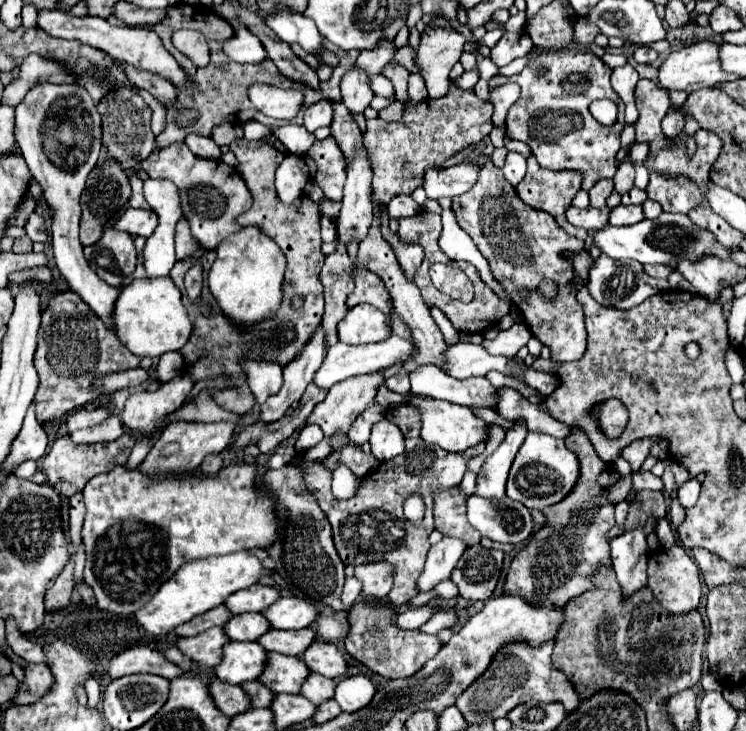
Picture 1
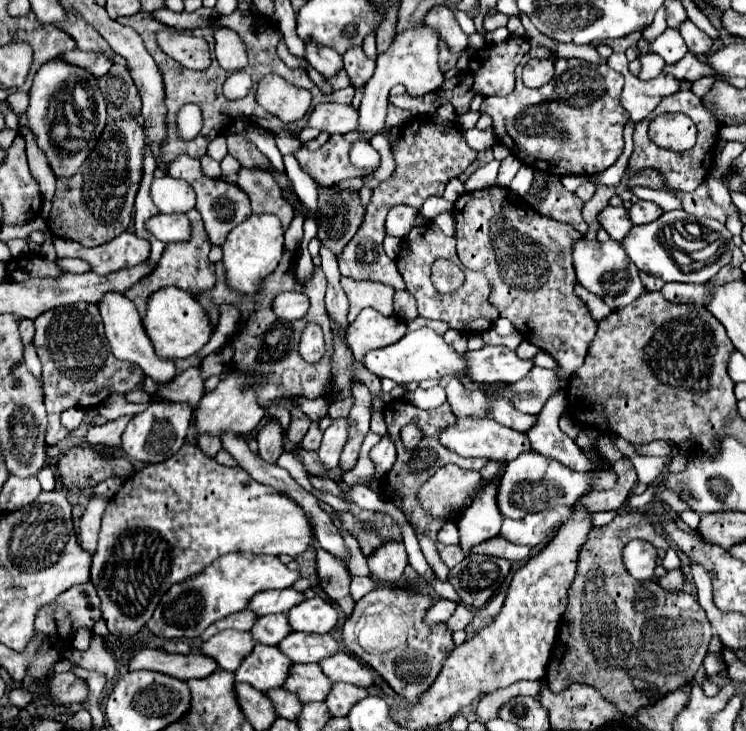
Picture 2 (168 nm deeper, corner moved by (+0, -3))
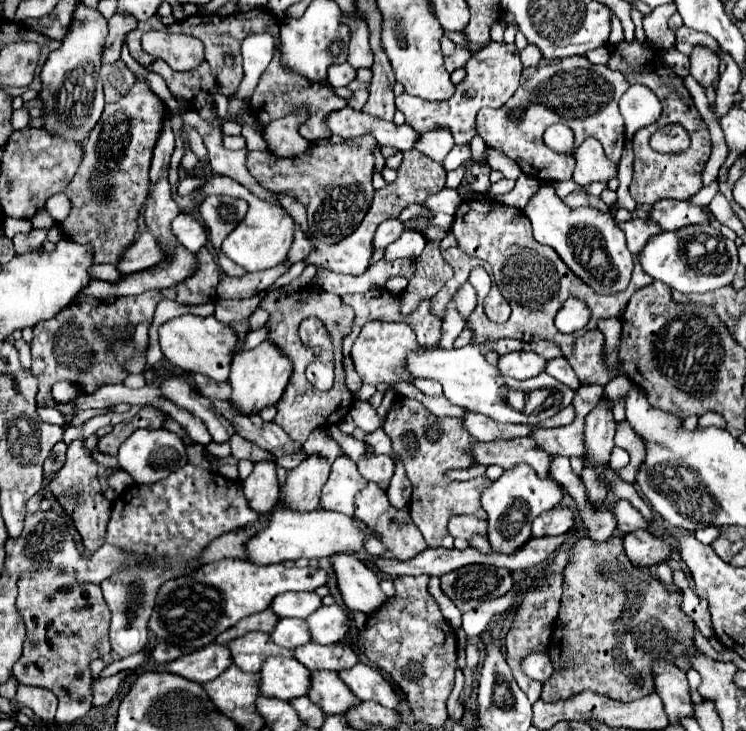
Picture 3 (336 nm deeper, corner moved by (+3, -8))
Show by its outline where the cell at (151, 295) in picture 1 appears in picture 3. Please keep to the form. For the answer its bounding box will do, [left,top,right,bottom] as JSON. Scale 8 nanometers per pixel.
[159,314,239,383]

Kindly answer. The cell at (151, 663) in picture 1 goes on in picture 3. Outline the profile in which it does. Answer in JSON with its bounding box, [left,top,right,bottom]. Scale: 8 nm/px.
[165,644,231,684]

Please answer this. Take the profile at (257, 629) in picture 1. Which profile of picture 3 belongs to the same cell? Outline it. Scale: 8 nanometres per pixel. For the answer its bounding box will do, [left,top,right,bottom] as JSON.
[271,618,311,650]

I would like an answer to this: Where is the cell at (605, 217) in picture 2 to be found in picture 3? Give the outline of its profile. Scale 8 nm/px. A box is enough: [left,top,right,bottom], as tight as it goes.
[619,218,661,254]

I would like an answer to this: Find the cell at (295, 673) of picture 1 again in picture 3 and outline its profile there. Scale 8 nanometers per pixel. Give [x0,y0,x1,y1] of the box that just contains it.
[307,672,359,714]

